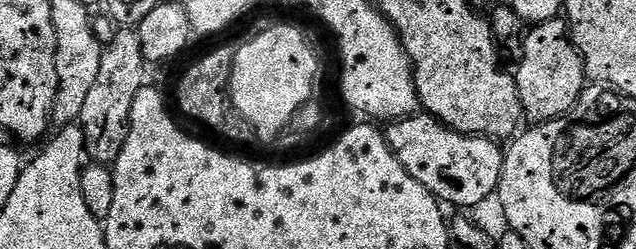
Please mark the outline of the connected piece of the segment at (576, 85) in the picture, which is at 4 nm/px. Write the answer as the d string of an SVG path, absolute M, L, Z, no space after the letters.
M565 18L535 23L525 35L522 60L518 63L518 71L516 70L518 96L522 102L523 116L527 120L531 119L531 124L537 125L559 119L567 111L574 110L578 106L579 97L588 86L588 76L582 54L570 37L570 28Z

